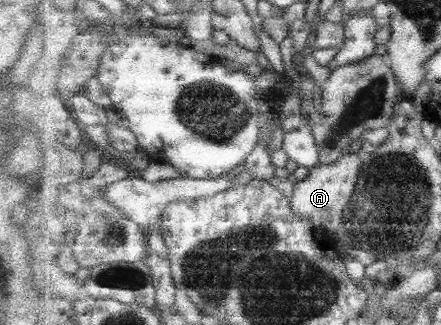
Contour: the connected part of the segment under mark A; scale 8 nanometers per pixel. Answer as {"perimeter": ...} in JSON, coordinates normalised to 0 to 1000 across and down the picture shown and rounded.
{"perimeter":[[[780,474],[766,495],[744,508],[721,508],[698,526],[698,538],[671,563],[660,612],[667,655],[698,668],[719,695],[737,698],[766,742],[796,763],[812,763],[812,742],[794,726],[791,692],[780,683],[780,646],[796,628],[816,538],[821,486],[812,474]]]}

